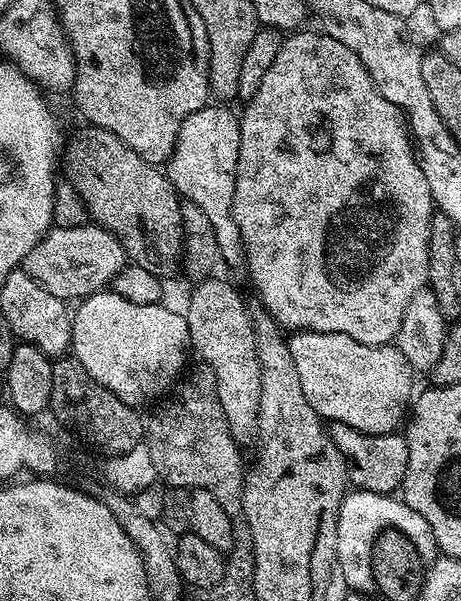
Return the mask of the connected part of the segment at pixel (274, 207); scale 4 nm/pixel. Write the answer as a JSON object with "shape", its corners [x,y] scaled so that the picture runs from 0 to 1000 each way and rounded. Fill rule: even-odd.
{"shape":[[[683,50],[683,53],[666,52],[633,53],[607,72],[601,83],[601,97],[592,97],[592,110],[584,110],[584,118],[575,121],[575,130],[566,130],[566,143],[557,143],[557,156],[544,166],[534,168],[529,180],[536,181],[523,186],[518,193],[523,236],[518,238],[518,255],[514,256],[514,290],[510,291],[510,314],[505,316],[503,353],[505,369],[514,373],[514,383],[523,386],[523,403],[527,404],[525,431],[531,434],[531,439],[536,433],[536,453],[544,458],[544,473],[562,489],[564,502],[573,506],[564,507],[575,514],[579,524],[588,526],[599,539],[616,547],[631,546],[629,549],[646,549],[651,552],[738,552],[740,556],[757,556],[757,562],[774,562],[774,569],[792,569],[800,576],[846,572],[866,557],[870,529],[879,522],[879,509],[887,509],[887,496],[896,496],[896,489],[905,489],[905,483],[913,483],[926,471],[926,456],[931,453],[931,383],[935,381],[935,361],[939,358],[931,303],[922,303],[922,290],[909,275],[905,253],[896,245],[896,233],[887,225],[883,201],[874,188],[866,185],[866,178],[859,173],[846,173],[818,151],[813,138],[800,130],[800,123],[783,103],[783,97],[774,97],[774,90],[766,90],[766,83],[757,83],[757,77],[731,70],[731,63],[711,60],[707,53],[698,50]]]}

